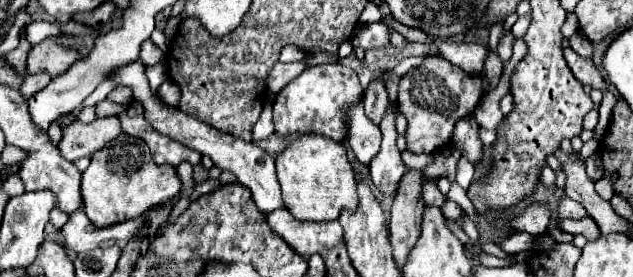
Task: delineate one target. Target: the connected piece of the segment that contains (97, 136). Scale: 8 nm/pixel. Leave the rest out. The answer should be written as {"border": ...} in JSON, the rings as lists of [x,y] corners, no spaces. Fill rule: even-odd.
{"border":[[[97,118],[91,124],[75,120],[71,126],[63,128],[63,140],[59,152],[65,160],[75,160],[79,156],[93,156],[109,140],[121,134],[119,118]]]}

